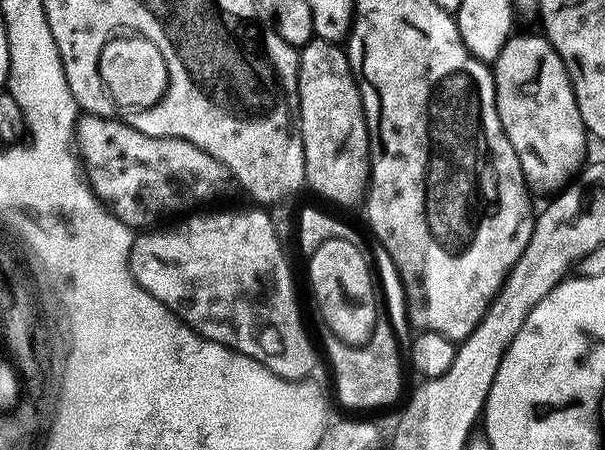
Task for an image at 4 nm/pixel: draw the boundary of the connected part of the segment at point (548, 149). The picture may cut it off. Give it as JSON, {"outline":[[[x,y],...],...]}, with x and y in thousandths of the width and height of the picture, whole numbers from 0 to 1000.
{"outline":[[[881,73],[855,80],[843,80],[812,144],[825,273],[831,273],[831,291],[851,327],[869,404],[919,422],[962,373],[970,289],[950,229],[937,149],[931,149],[931,131],[924,131],[907,84]]]}

